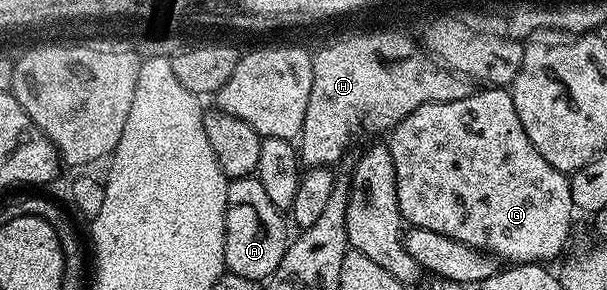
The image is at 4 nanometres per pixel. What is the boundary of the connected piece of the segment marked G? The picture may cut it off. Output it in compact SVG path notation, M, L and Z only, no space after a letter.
M488 86L454 102L418 106L391 129L391 136L387 146L394 158L398 206L411 227L446 234L446 238L480 248L509 265L552 262L548 260L567 246L574 215L569 177L538 154L518 118L518 110L514 110L507 87Z

